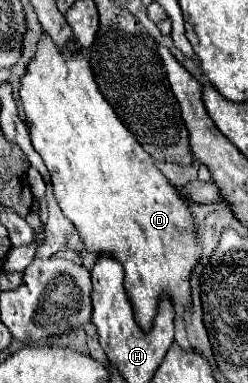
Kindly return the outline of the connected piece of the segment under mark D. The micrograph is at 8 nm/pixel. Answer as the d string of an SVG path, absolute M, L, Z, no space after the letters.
M43 34L37 54L29 64L27 74L21 78L19 98L25 108L33 148L41 154L51 174L53 192L63 216L73 222L87 252L95 254L97 258L111 256L123 266L125 292L133 304L135 322L141 326L141 330L149 332L153 328L161 296L169 296L171 304L179 304L181 312L191 310L193 302L189 280L195 268L201 264L203 254L195 214L191 212L189 202L167 180L167 176L159 172L151 156L129 134L113 112L111 104L101 96L87 58L81 52L59 54L51 38Z

